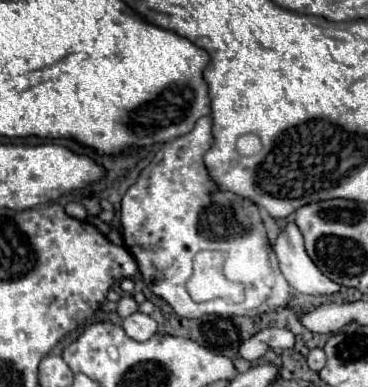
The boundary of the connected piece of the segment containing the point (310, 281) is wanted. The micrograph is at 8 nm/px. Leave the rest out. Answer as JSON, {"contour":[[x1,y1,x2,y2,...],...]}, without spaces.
{"contour":[[288,223,276,243,274,253,284,273,286,281,296,293,302,295,334,295,340,291,340,285,330,281,308,257,302,241,302,233,296,223]]}

